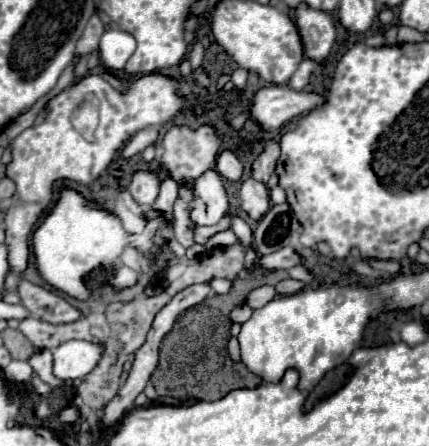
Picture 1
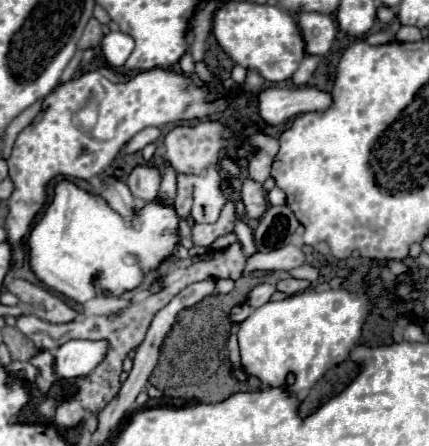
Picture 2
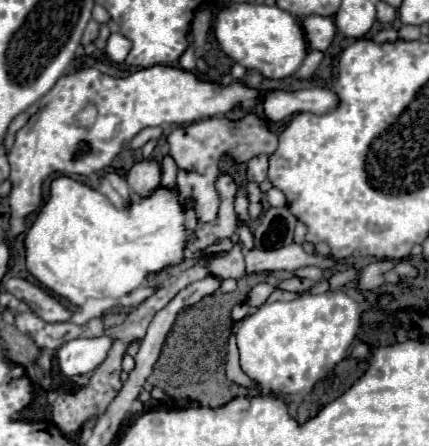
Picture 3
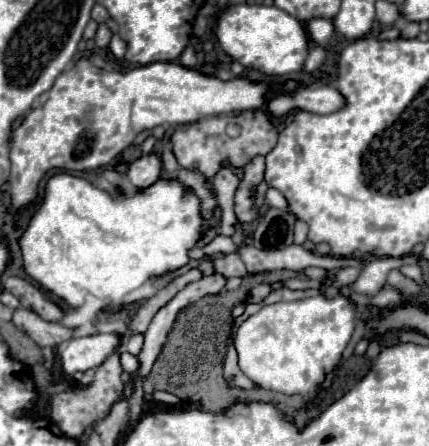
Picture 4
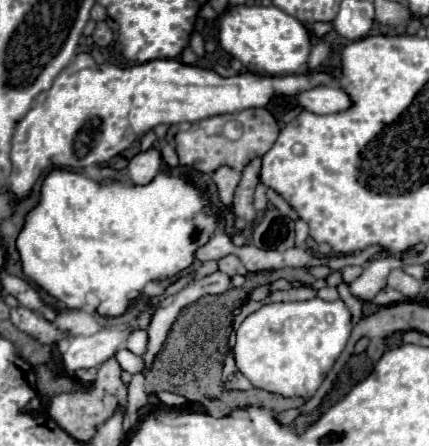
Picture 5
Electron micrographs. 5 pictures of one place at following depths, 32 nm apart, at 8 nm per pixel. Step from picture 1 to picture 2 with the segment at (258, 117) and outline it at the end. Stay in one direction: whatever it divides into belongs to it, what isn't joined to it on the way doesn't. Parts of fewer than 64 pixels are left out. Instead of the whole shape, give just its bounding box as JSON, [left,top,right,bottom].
[258,88,332,126]

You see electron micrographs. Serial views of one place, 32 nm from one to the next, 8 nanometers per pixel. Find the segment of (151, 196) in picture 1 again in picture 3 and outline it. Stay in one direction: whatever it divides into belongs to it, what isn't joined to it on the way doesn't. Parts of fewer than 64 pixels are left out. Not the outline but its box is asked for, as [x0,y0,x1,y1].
[128,160,160,196]

